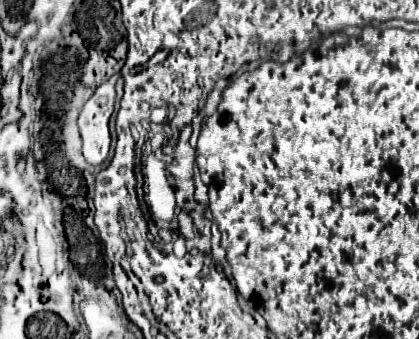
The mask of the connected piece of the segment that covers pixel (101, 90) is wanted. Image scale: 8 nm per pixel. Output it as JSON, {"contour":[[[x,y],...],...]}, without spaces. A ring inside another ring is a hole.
{"contour":[[[117,76],[103,82],[79,114],[79,132],[82,140],[82,153],[85,160],[99,166],[108,157],[111,134],[109,120],[114,111]]]}

